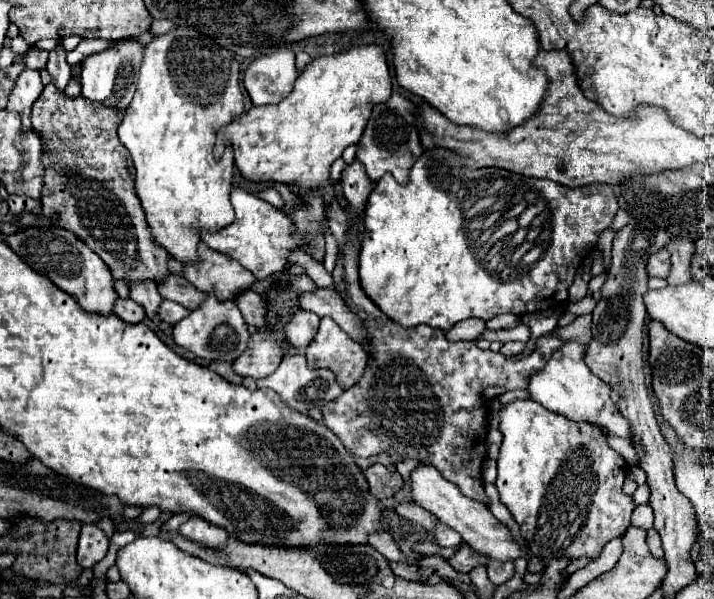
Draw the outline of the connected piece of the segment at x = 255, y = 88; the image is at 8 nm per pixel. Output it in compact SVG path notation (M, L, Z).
M280 49L272 55L254 59L244 71L244 87L254 105L280 103L294 89L298 77L294 51Z

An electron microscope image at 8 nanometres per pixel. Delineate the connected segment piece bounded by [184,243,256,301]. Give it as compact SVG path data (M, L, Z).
M206 243L198 247L200 261L184 265L186 279L202 293L214 293L220 301L234 301L238 293L252 289L256 277L236 259L222 255Z

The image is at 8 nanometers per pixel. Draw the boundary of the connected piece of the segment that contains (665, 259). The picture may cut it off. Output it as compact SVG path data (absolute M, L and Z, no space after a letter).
M662 249L648 259L648 275L666 279L668 273L670 273L670 253L666 249Z

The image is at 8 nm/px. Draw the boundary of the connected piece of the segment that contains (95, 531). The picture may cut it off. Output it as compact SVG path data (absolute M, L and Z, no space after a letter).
M82 525L78 541L78 565L94 567L108 551L108 537L98 525Z

